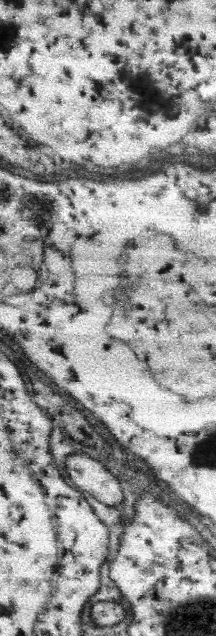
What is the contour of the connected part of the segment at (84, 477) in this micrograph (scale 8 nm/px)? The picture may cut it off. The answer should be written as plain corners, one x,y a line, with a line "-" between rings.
73,453
69,455
65,465
69,479
73,479
77,487
89,491
101,503
110,506
124,504
125,495
121,483
117,481
117,477
113,477
111,471
105,469
105,465
101,465
93,457
85,453

